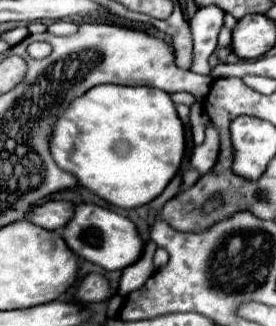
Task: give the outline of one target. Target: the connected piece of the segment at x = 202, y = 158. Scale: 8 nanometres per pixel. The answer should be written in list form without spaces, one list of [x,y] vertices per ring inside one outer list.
[[[209,124],[205,142],[195,146],[191,152],[191,168],[197,170],[199,174],[209,172],[213,168],[213,164],[217,162],[217,154],[219,154],[219,134],[213,128],[213,124]]]

